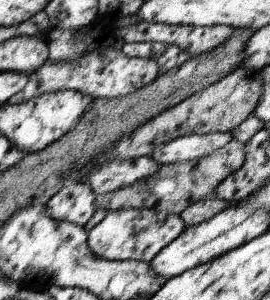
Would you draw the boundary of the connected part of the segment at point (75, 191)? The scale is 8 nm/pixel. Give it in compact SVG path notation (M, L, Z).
M69 179L46 204L46 213L55 220L84 226L96 211L95 199L87 183Z

